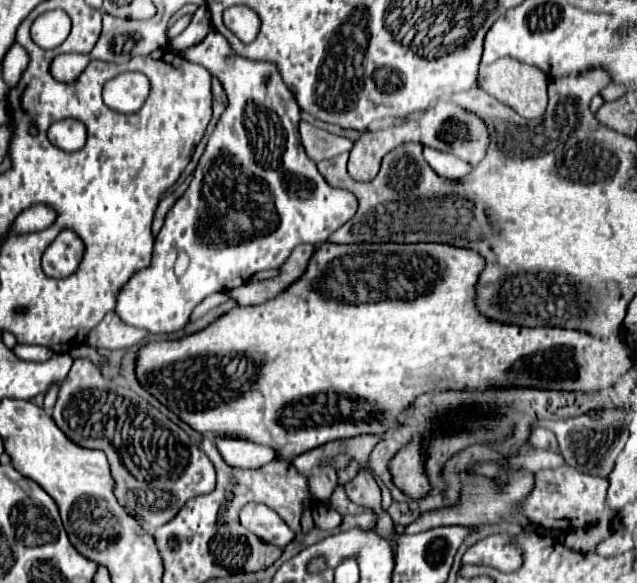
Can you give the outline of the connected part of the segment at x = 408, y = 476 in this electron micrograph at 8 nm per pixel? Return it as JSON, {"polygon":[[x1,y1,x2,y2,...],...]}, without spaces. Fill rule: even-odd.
{"polygon":[[414,438,406,448,402,448,390,464,394,484,412,498,422,498,428,494,430,484,424,474,424,456,420,438]]}

